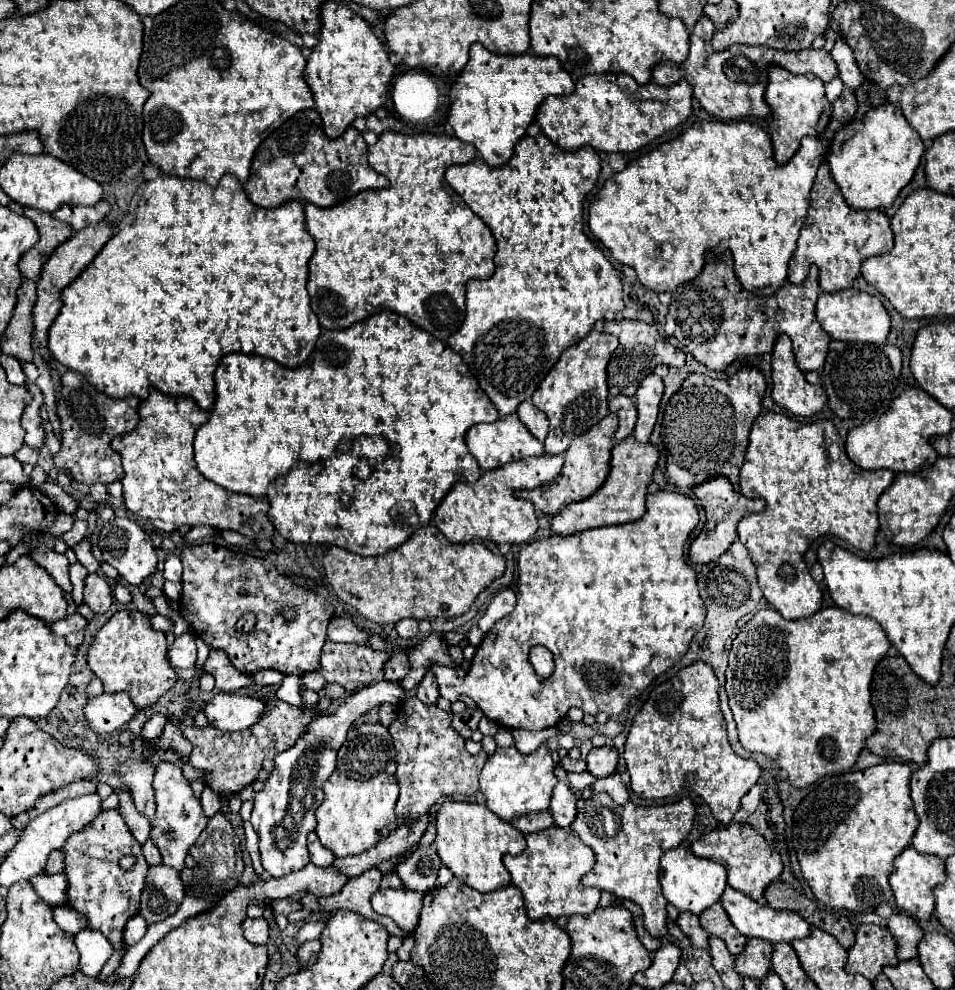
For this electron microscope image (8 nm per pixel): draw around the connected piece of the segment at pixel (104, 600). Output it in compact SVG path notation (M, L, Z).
M99 573L87 575L87 579L85 579L85 603L95 613L109 611L109 607L113 603L113 589L103 575L99 575Z

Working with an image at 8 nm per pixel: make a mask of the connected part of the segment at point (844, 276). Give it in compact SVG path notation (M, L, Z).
M821 165L813 191L811 191L811 209L807 221L801 229L797 249L789 261L789 281L801 285L807 275L811 263L819 267L821 273L821 289L827 293L843 291L853 285L859 275L861 263L867 257L883 255L893 247L893 231L889 227L889 217L883 211L855 211L851 209L841 191L837 189L829 169Z

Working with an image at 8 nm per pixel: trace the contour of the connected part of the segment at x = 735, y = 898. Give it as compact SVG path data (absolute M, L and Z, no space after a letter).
M725 887L723 895L721 895L721 905L725 907L731 923L737 927L737 931L745 937L757 937L757 939L765 939L769 943L793 943L795 939L805 939L805 935L809 935L809 923L805 919L801 919L795 911L787 911L787 909L771 909L769 905L759 905L755 903L751 897L747 897L741 891L735 891L733 887Z

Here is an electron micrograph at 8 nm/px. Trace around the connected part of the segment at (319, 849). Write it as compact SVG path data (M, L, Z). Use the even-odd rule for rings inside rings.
M316 833L307 835L307 849L309 849L310 862L318 867L329 867L333 863L333 853L329 853L329 849L325 849L319 841L317 841Z

